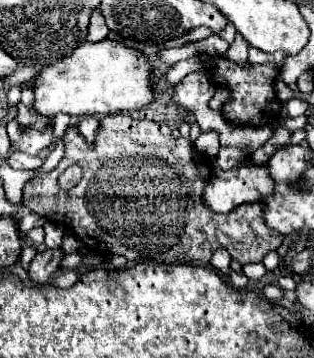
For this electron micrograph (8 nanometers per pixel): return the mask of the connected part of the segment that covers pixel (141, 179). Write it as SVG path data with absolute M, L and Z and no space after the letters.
M123 113L107 115L101 119L101 129L97 129L93 145L87 145L85 137L81 137L77 127L69 127L63 135L63 141L63 157L71 157L69 163L77 161L83 167L83 181L73 191L63 191L57 183L57 171L61 171L59 167L43 177L29 181L23 187L23 205L51 223L71 227L71 231L91 251L101 251L103 247L109 253L123 255L129 263L181 261L209 265L213 251L217 247L225 247L239 263L255 263L261 261L269 251L275 251L283 241L281 233L265 225L261 217L263 209L259 203L239 205L237 209L233 209L233 213L227 215L213 213L201 199L201 193L211 179L211 165L207 163L207 157L201 155L189 138L181 137L177 141L183 141L185 153L177 153L173 161L165 161L165 137L161 135L159 125L155 121L133 119Z

